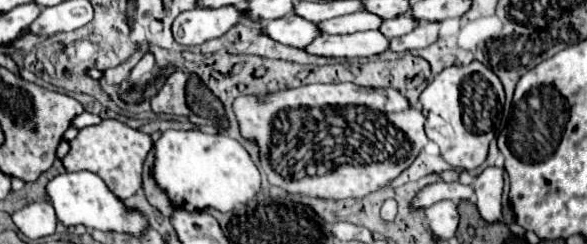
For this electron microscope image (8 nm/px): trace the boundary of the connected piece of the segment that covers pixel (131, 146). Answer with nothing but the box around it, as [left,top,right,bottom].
[63,119,153,199]

